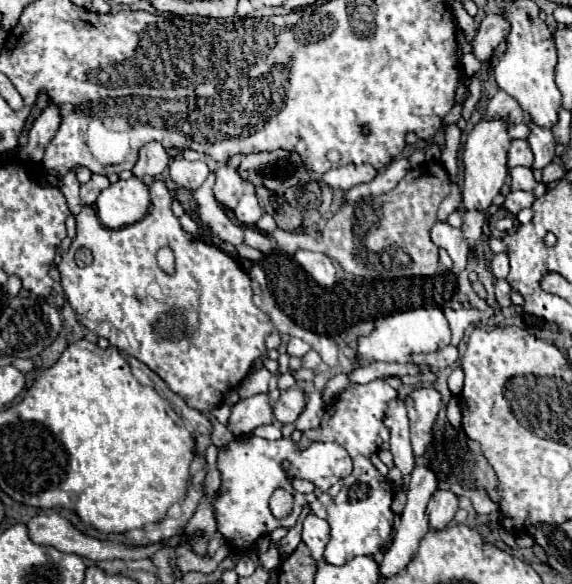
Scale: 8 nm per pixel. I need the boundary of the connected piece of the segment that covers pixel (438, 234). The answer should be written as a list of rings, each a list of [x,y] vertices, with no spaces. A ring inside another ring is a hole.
[[[436,221],[436,225],[432,227],[432,241],[438,247],[448,251],[448,255],[454,261],[454,273],[458,273],[458,271],[462,271],[466,267],[468,245],[464,243],[462,229],[452,227],[448,221]]]

